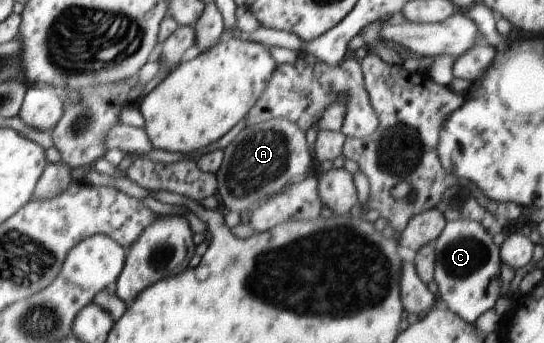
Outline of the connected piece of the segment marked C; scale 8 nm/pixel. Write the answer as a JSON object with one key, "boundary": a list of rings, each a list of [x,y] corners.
{"boundary":[[[458,220],[445,221],[442,232],[433,240],[435,265],[433,280],[436,283],[436,297],[444,308],[462,317],[468,324],[472,324],[482,312],[490,310],[500,296],[500,258],[498,248],[490,233],[478,221]]]}

